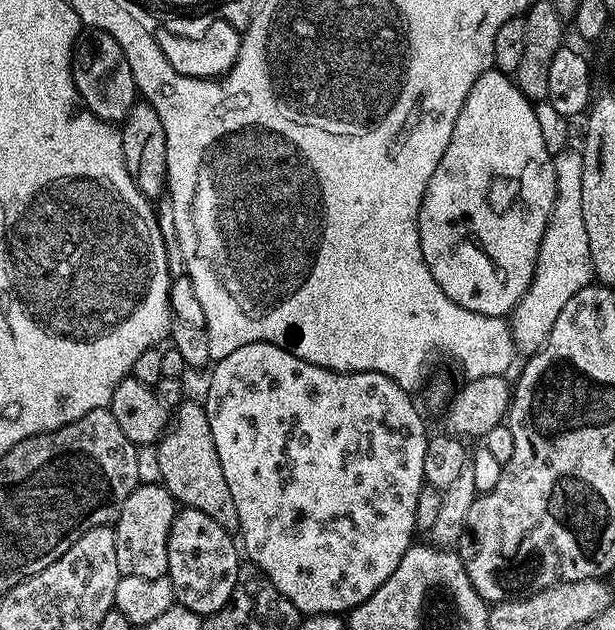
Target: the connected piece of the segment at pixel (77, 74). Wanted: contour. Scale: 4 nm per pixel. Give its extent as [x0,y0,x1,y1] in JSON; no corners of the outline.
[71,30,136,122]

